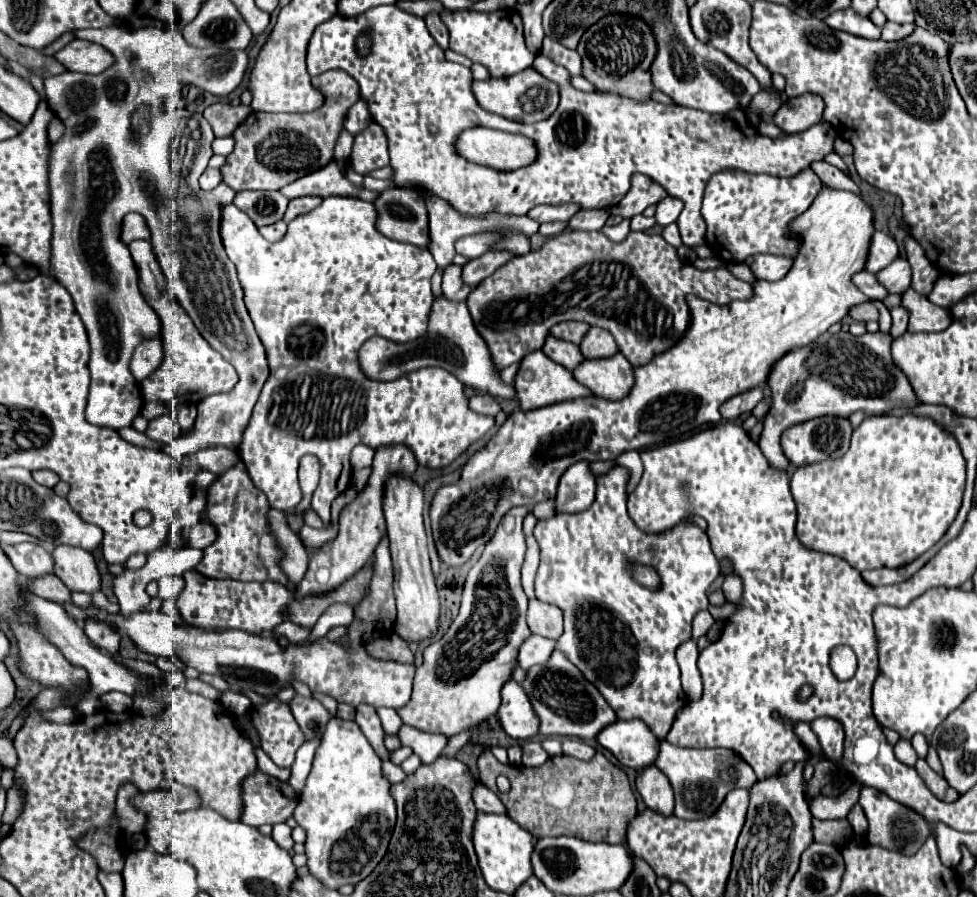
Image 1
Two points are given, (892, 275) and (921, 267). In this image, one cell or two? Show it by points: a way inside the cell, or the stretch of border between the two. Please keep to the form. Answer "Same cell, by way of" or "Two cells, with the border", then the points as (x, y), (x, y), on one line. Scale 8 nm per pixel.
Two cells, with the border (907, 259), (909, 261), (909, 264), (911, 265), (912, 272), (910, 288)

